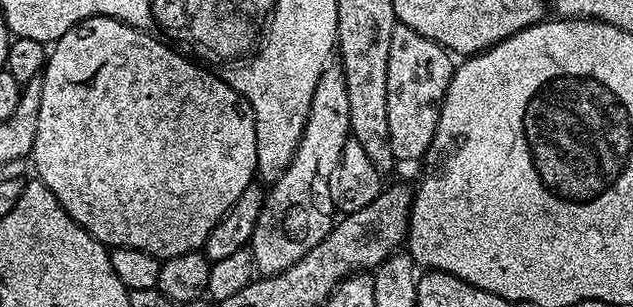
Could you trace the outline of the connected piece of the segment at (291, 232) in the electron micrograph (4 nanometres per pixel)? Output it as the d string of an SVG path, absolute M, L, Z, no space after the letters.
M330 65L319 77L319 85L315 85L315 97L311 97L311 109L291 165L287 165L283 177L268 188L255 233L247 244L248 250L253 252L254 268L262 276L278 275L291 269L291 265L311 253L333 227L335 204L331 197L331 177L337 171L339 157L343 157L343 145L351 137L350 121L345 74L340 66Z

